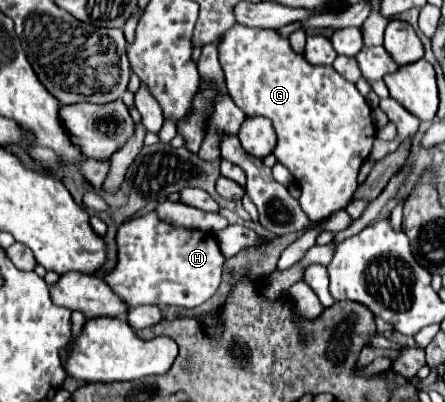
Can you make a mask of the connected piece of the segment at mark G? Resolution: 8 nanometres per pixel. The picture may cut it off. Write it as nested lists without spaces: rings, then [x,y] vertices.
[[[242,24],[226,30],[220,44],[220,64],[226,78],[228,94],[234,98],[236,106],[244,110],[246,116],[266,116],[272,120],[278,144],[272,154],[282,162],[294,176],[300,188],[300,206],[312,222],[328,218],[332,212],[344,210],[358,186],[356,176],[362,162],[372,150],[376,138],[376,128],[370,116],[370,106],[366,98],[356,90],[356,86],[344,80],[332,66],[310,66],[304,56],[290,48],[290,42],[274,30],[254,30]]]

